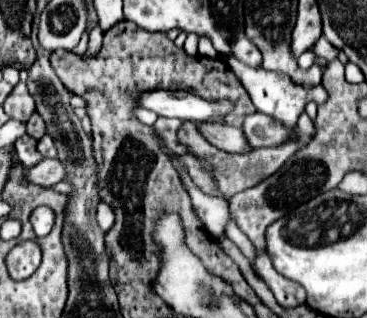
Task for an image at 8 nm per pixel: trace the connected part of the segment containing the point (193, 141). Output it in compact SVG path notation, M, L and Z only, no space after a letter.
M185 122L183 128L179 130L179 142L183 142L193 156L199 156L199 158L207 160L207 162L213 166L217 190L219 190L225 198L231 198L231 196L235 196L237 192L245 190L245 188L257 186L261 180L265 180L265 178L269 178L273 172L277 172L277 170L285 164L285 160L287 160L289 156L293 156L301 146L305 146L305 136L303 136L299 130L295 130L293 136L297 136L297 138L285 142L283 146L259 148L259 150L251 150L251 152L247 152L247 154L231 154L231 152L223 152L223 150L211 146L211 144L197 132L197 128L195 128L191 122Z

